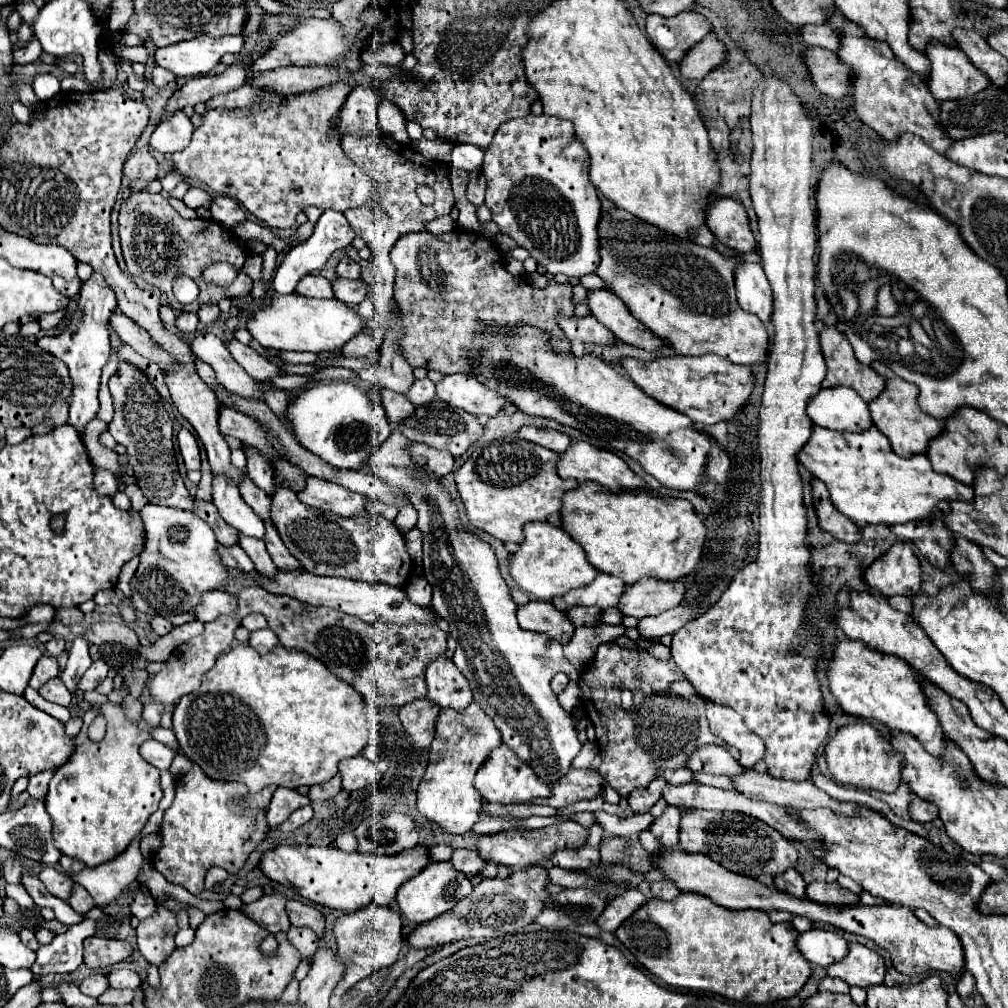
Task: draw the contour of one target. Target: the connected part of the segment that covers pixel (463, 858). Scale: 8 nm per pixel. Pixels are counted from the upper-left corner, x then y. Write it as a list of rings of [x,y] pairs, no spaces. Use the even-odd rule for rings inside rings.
[[[458,847],[452,855],[452,865],[460,871],[464,871],[468,877],[474,877],[478,875],[488,861],[482,859],[482,855],[476,851],[476,849],[464,849],[464,847]]]

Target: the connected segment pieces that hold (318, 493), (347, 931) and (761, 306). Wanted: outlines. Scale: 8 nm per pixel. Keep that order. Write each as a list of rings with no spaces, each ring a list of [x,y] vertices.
[[[308,477],[308,487],[298,493],[300,501],[322,509],[336,513],[338,517],[356,517],[360,511],[368,507],[366,495],[356,495],[354,491],[348,491],[346,487],[340,487],[338,483],[324,481],[318,477]]]
[[[368,905],[364,909],[338,917],[334,923],[334,935],[338,941],[340,955],[348,955],[348,971],[344,973],[344,979],[340,981],[340,987],[336,987],[334,991],[334,995],[342,995],[350,987],[354,987],[360,979],[376,973],[380,967],[390,967],[398,959],[400,947],[402,947],[400,943],[402,917],[398,911],[390,907]]]
[[[742,263],[740,269],[736,269],[736,295],[738,295],[738,303],[744,311],[754,313],[756,317],[760,317],[760,321],[770,321],[772,319],[772,289],[768,279],[764,277],[764,271],[758,263]]]

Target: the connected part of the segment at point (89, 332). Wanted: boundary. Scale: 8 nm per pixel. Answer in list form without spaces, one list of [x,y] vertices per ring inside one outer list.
[[[92,273],[92,277],[82,283],[82,289],[78,293],[78,303],[74,313],[70,315],[70,323],[66,325],[66,331],[62,331],[56,337],[40,337],[36,343],[56,359],[64,361],[70,379],[72,379],[72,395],[70,395],[70,419],[68,423],[82,433],[84,425],[96,417],[98,411],[98,387],[100,387],[100,373],[110,357],[110,339],[108,339],[108,319],[116,311],[116,295],[114,291],[104,283],[102,275]]]

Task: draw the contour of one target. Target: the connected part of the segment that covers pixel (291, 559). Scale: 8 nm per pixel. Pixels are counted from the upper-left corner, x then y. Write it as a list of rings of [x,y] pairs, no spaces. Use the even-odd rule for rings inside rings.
[[[266,527],[266,549],[274,561],[274,565],[282,571],[302,571],[304,567],[300,565],[300,561],[286,549],[286,545],[282,543],[276,527]]]

